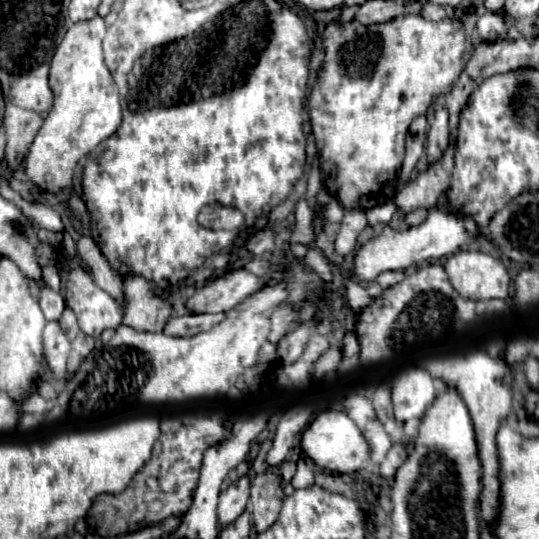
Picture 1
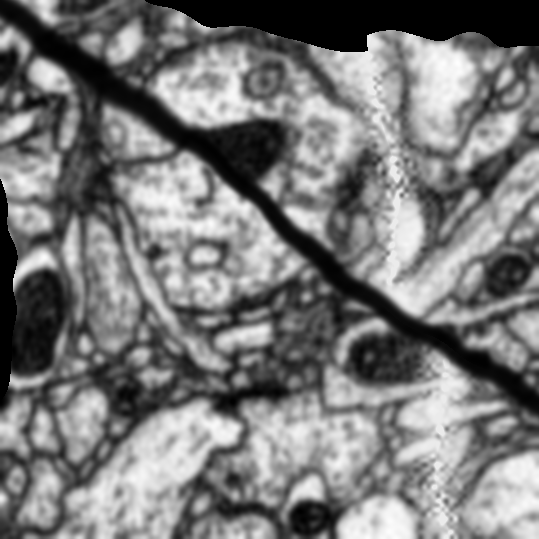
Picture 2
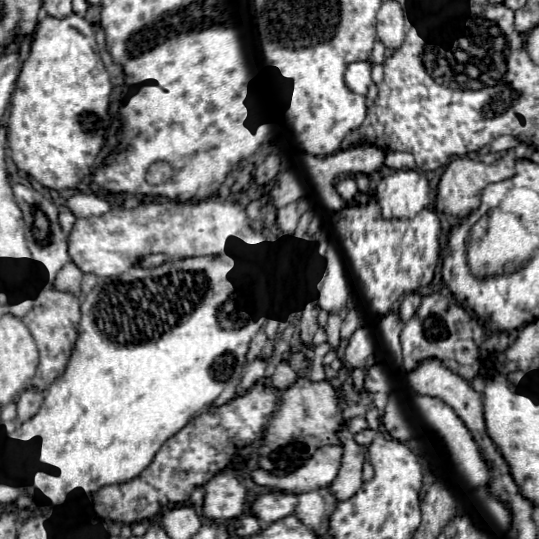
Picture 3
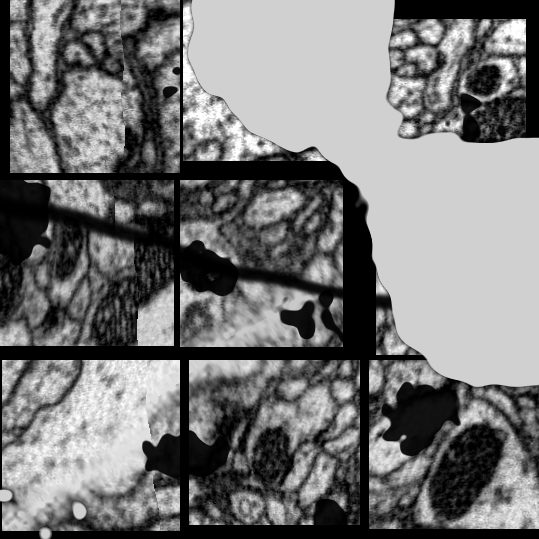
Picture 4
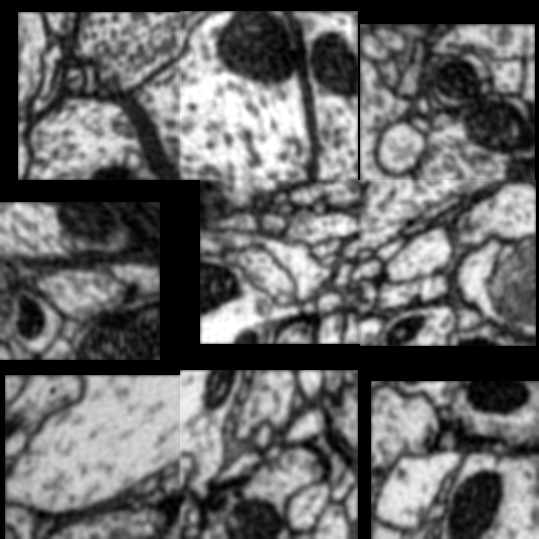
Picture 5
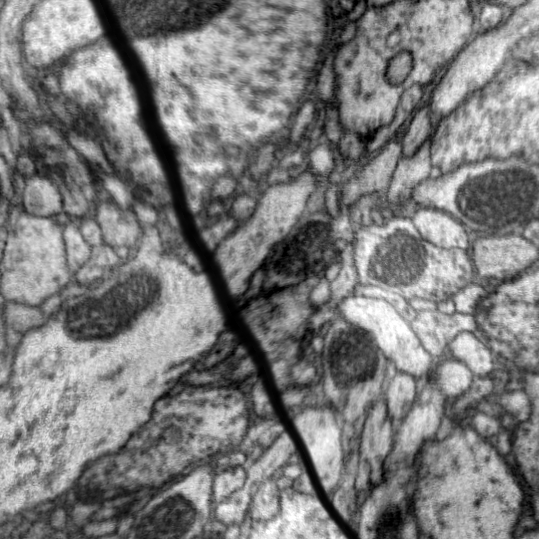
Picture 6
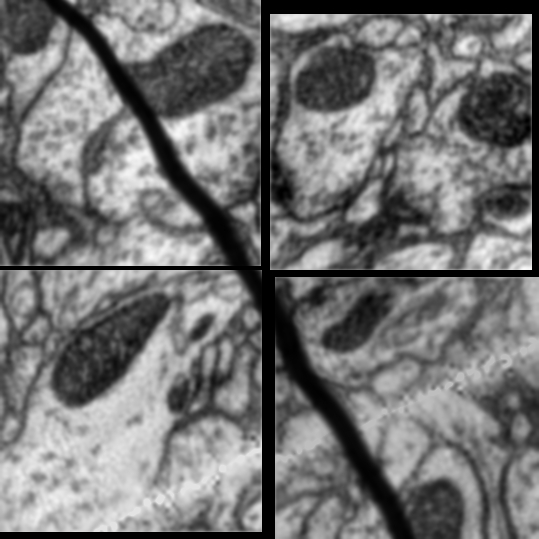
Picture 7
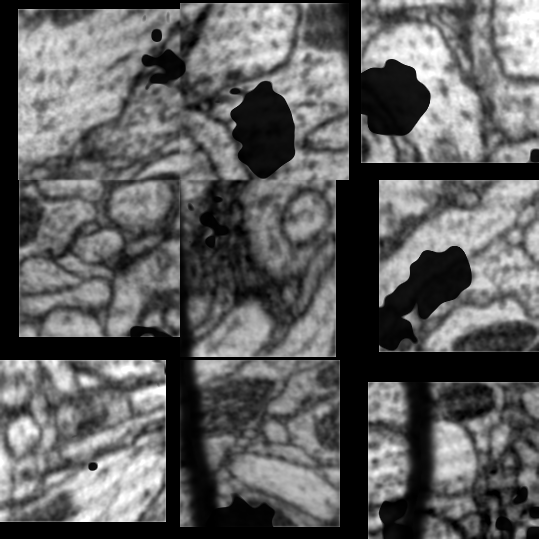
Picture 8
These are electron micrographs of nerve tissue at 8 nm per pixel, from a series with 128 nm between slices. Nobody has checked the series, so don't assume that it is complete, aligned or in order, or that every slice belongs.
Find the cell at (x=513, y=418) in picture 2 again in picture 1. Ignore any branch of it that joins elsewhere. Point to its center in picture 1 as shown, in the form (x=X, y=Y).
(x=411, y=390)

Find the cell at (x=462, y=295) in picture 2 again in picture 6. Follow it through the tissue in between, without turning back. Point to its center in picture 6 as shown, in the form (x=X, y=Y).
(x=416, y=134)

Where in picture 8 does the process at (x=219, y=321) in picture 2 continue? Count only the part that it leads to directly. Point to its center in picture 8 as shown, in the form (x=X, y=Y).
(x=87, y=382)

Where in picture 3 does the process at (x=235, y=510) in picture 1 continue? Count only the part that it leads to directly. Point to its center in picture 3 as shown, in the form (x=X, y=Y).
(x=319, y=472)

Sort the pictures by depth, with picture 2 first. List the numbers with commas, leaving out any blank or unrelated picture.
2, 8, 6, 1, 7, 3, 4, 5

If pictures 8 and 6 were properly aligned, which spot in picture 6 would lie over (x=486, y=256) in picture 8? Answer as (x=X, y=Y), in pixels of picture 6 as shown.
(x=508, y=80)

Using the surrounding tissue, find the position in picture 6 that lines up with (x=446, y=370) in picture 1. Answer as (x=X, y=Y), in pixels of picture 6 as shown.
(x=425, y=389)

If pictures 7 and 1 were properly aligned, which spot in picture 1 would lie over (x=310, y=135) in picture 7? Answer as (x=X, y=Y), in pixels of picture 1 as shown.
(x=340, y=121)

